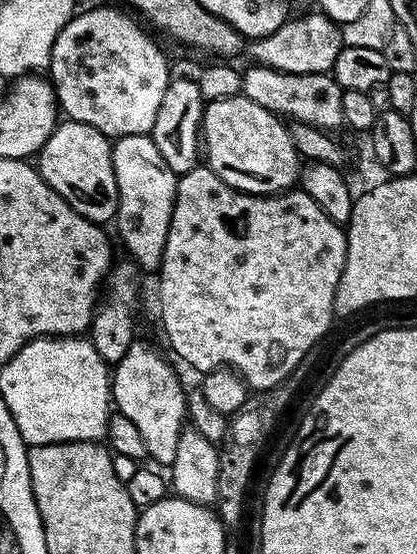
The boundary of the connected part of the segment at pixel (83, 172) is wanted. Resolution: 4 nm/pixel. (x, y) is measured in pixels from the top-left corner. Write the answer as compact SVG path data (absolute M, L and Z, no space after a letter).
M62 120L55 131L51 131L51 139L43 143L35 158L35 168L41 178L79 215L98 223L112 222L116 218L119 187L115 183L113 146L110 138L95 131L95 127Z

